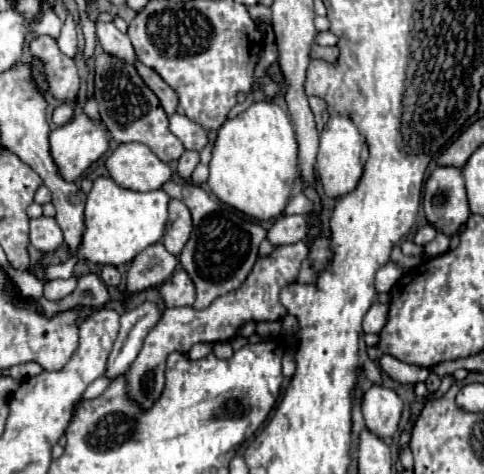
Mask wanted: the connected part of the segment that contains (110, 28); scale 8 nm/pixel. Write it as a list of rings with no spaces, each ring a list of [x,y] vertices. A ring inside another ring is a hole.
[[[97,23],[97,39],[105,53],[133,65],[137,61],[135,49],[125,33],[121,33],[113,23]]]

